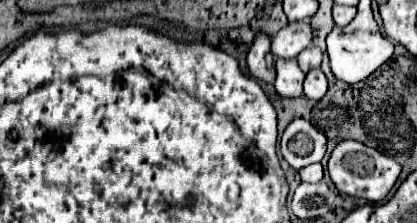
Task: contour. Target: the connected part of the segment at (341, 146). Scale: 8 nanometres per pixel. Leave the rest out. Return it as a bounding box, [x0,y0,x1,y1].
[328,139,400,203]

